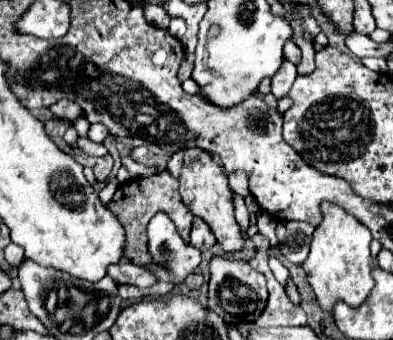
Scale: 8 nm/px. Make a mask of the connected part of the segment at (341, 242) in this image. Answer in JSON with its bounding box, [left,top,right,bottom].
[302,201,374,311]

